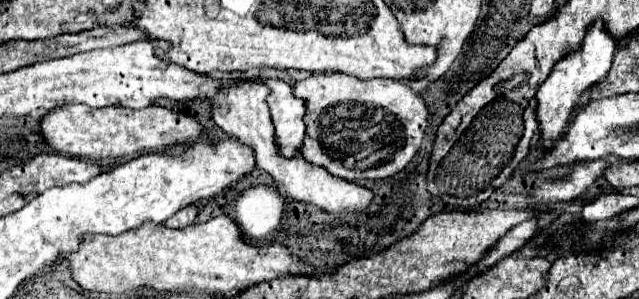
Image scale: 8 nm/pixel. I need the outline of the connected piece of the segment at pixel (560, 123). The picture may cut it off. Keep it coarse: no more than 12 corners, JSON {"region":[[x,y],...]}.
{"region":[[599,18],[537,92],[545,140],[569,124],[581,92],[605,80],[615,40]]}

